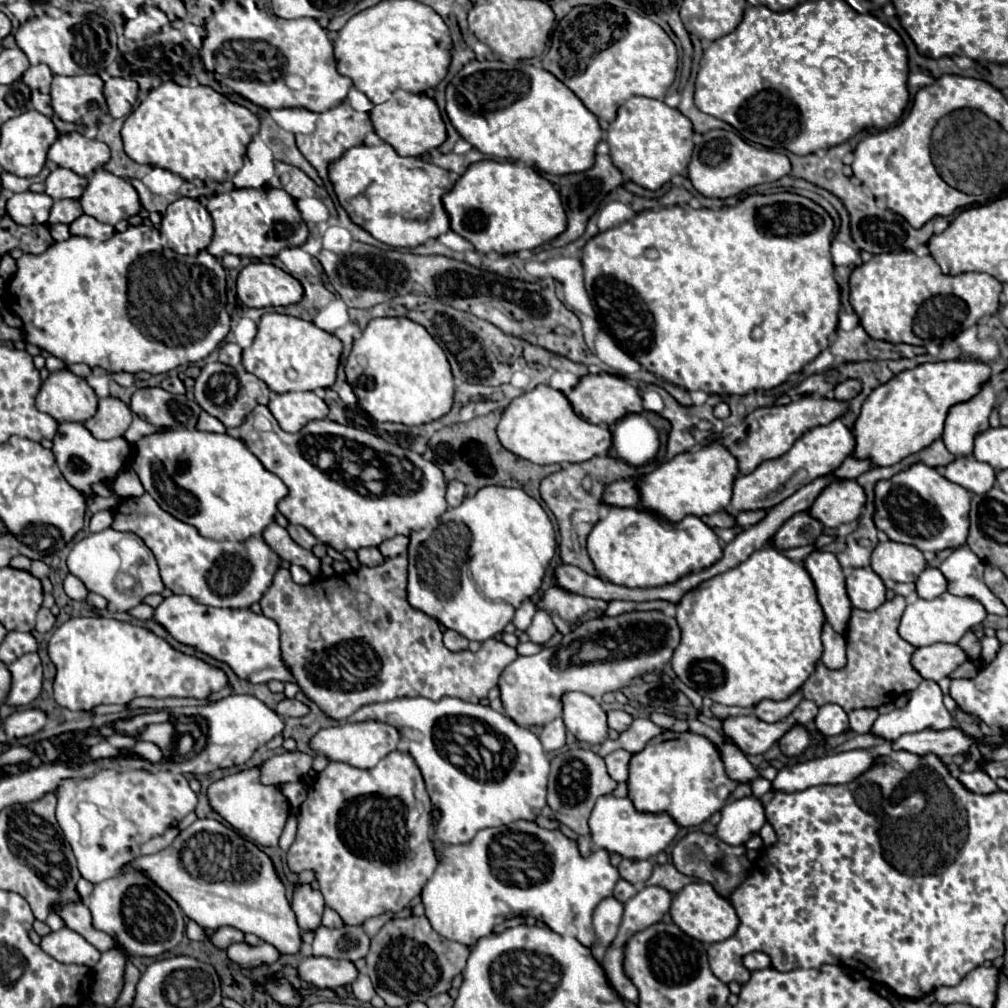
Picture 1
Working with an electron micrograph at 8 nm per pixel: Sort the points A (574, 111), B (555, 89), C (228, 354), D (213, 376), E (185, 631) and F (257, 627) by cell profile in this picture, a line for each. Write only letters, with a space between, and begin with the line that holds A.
A B
C
D
E F

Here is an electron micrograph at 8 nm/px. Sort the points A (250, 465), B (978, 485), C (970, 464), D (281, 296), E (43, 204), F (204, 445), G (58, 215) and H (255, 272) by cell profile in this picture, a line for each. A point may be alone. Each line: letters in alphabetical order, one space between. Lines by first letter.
A F
B C
D H
E
G

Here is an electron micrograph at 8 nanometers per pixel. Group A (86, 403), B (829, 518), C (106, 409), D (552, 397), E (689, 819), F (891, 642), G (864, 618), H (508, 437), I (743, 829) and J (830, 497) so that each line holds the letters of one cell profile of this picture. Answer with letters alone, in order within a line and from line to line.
A
B J
C
D H
E
F G
I

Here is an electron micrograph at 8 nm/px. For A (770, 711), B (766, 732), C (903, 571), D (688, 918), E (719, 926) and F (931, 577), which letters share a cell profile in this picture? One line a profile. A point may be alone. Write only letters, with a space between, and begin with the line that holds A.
A
B
C
D E
F

